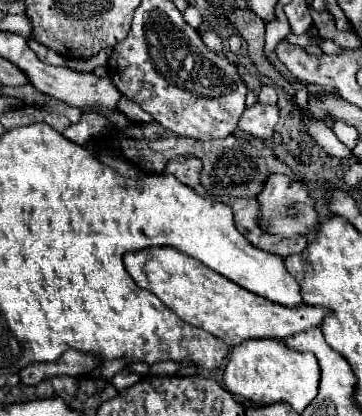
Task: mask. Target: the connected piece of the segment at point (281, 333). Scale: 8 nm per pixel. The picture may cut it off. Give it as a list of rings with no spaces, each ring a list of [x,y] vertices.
[[[153,246],[151,250],[131,252],[123,256],[125,268],[131,278],[141,286],[149,288],[163,304],[167,304],[181,320],[191,326],[203,328],[209,334],[223,338],[229,348],[239,346],[245,340],[275,338],[283,340],[297,332],[309,330],[323,322],[327,310],[321,306],[299,306],[283,308],[253,292],[241,288],[239,284],[227,280],[225,276],[203,266],[199,260],[173,250],[171,246]]]

